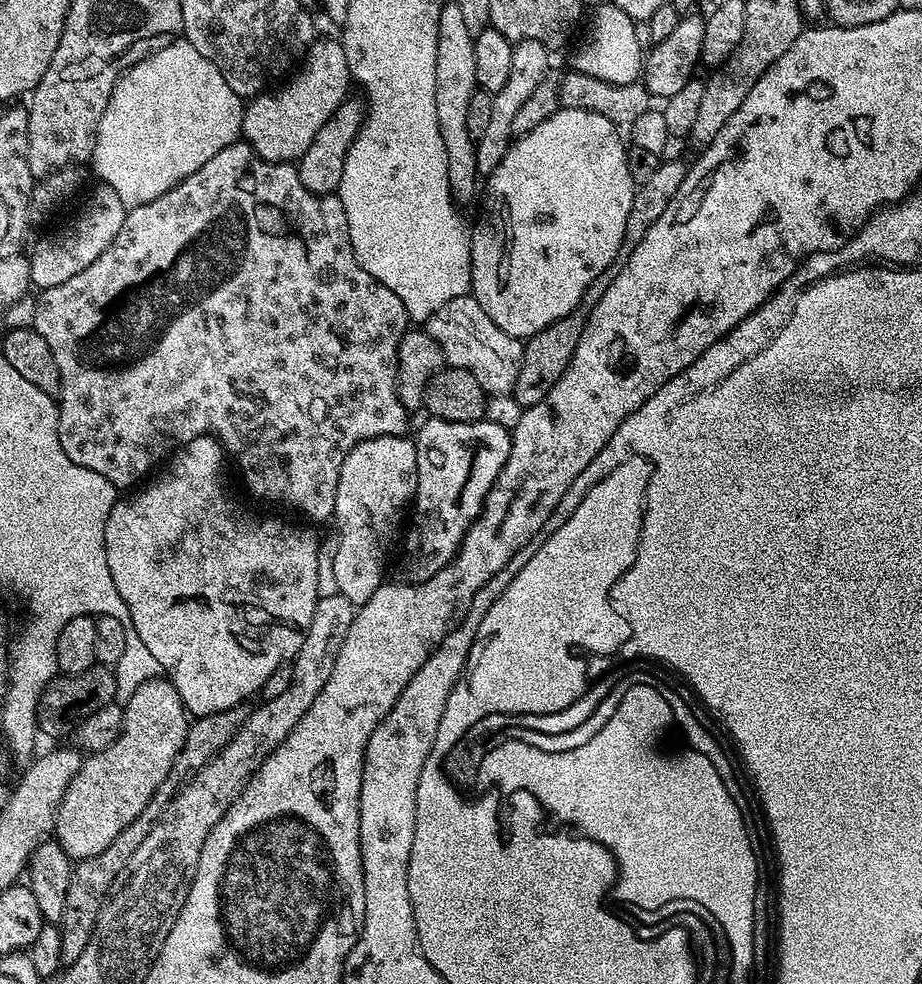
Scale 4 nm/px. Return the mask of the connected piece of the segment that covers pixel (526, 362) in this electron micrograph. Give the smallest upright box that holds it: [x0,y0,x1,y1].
[510,159,688,408]

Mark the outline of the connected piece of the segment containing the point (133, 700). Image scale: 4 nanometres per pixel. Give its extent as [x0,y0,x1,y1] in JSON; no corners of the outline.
[55,678,190,861]

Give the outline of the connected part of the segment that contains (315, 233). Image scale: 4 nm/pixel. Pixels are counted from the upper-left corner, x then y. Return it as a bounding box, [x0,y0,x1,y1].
[31,142,410,521]

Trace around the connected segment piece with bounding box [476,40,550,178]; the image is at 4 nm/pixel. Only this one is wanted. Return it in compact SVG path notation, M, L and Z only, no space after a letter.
M522 40L513 47L514 63L510 65L510 78L506 78L506 86L502 86L502 90L498 90L493 95L494 111L490 114L490 123L476 140L476 157L481 177L491 177L513 143L514 117L526 102L528 95L534 91L534 86L538 86L538 82L542 82L545 76L549 75L548 52L550 52L549 45L537 40Z

